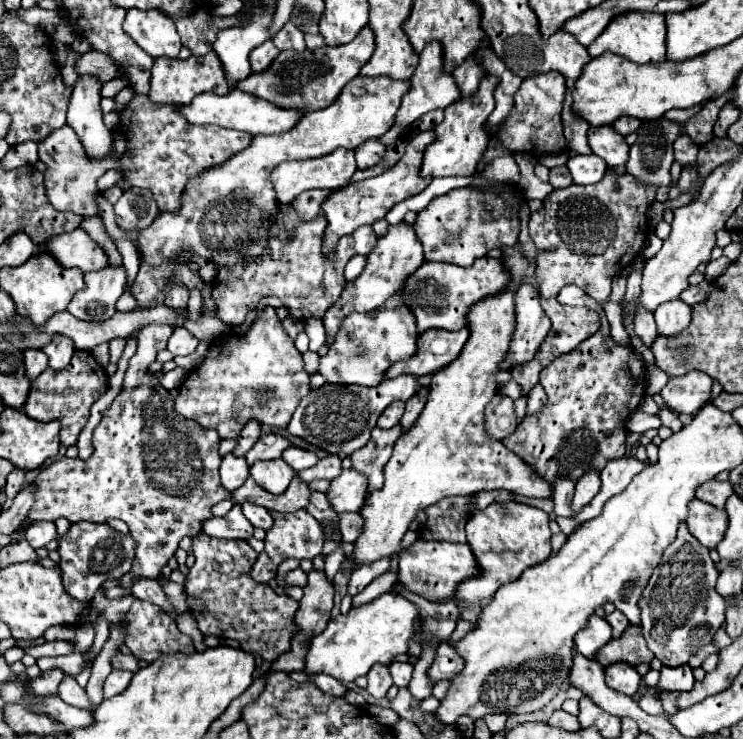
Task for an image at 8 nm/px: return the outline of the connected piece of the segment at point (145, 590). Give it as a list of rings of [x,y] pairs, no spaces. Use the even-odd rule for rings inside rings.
[[[136,579],[136,581],[132,583],[132,595],[134,595],[136,599],[154,601],[154,605],[158,605],[158,607],[166,609],[168,613],[172,613],[174,619],[178,617],[176,611],[172,609],[172,605],[168,603],[168,599],[166,599],[166,595],[164,595],[164,591],[162,591],[162,587],[160,587],[160,583],[158,583],[156,579]]]

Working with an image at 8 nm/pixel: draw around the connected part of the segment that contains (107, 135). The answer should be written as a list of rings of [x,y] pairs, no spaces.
[[[80,75],[74,83],[68,107],[68,125],[78,133],[86,153],[94,159],[106,157],[112,145],[112,133],[102,123],[100,89],[102,81],[98,77]]]

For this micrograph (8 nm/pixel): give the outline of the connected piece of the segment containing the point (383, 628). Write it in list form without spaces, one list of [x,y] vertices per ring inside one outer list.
[[[390,593],[380,595],[378,599],[354,607],[346,617],[338,615],[332,617],[328,627],[314,637],[306,655],[304,673],[314,677],[318,673],[330,675],[338,681],[352,683],[356,677],[368,675],[374,663],[388,665],[394,661],[396,655],[408,651],[408,641],[414,635],[414,619],[418,617],[418,609],[404,601],[402,597]]]

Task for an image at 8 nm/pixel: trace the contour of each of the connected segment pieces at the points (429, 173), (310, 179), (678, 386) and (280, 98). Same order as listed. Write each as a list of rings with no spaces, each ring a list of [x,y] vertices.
[[[486,75],[482,77],[482,83],[478,91],[470,97],[460,97],[460,101],[454,101],[444,109],[444,121],[438,125],[436,141],[424,151],[424,163],[422,163],[422,177],[468,177],[474,175],[484,151],[488,149],[488,133],[484,129],[484,123],[488,115],[494,111],[494,89],[498,85],[498,77]]]
[[[336,149],[334,153],[330,155],[324,155],[324,157],[318,157],[318,159],[304,159],[304,161],[288,161],[288,163],[282,163],[278,165],[272,175],[270,175],[270,181],[274,185],[274,191],[276,191],[276,197],[280,203],[292,203],[302,191],[308,191],[308,189],[340,189],[344,187],[350,177],[356,173],[356,159],[354,159],[354,151],[348,151],[348,149]]]
[[[690,371],[680,377],[672,377],[660,391],[664,401],[678,413],[692,415],[710,401],[712,379],[702,371]]]
[[[366,25],[358,37],[354,37],[350,43],[340,45],[340,47],[322,47],[316,51],[302,51],[302,53],[292,53],[292,51],[282,51],[270,69],[266,73],[252,73],[242,85],[238,85],[240,91],[252,93],[260,99],[268,99],[278,107],[288,107],[288,109],[300,109],[300,111],[318,111],[328,105],[332,105],[338,95],[342,93],[344,85],[354,79],[360,69],[368,63],[376,49],[374,43],[374,33],[370,37],[370,27]]]

